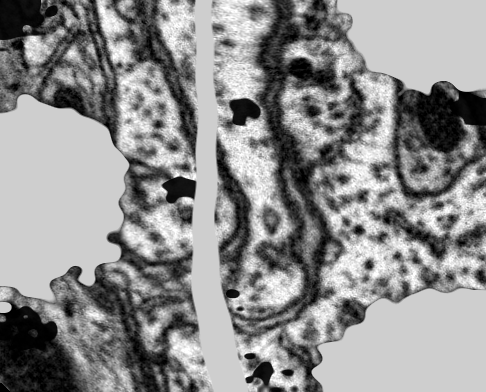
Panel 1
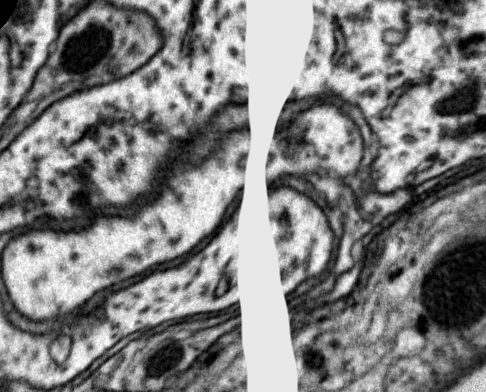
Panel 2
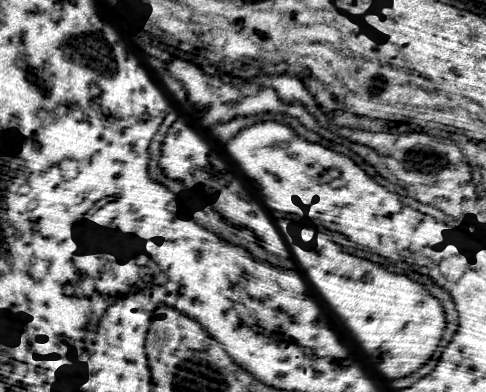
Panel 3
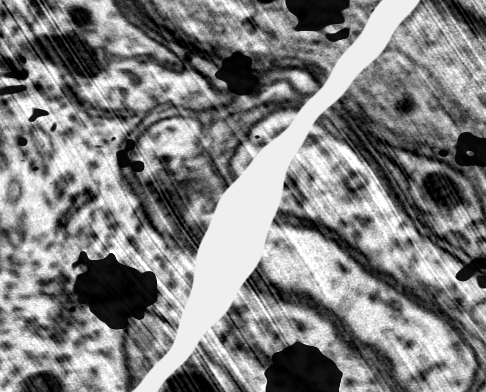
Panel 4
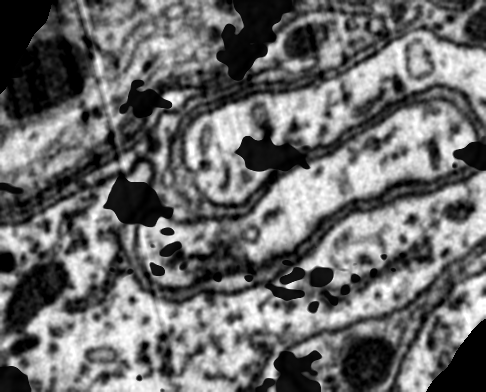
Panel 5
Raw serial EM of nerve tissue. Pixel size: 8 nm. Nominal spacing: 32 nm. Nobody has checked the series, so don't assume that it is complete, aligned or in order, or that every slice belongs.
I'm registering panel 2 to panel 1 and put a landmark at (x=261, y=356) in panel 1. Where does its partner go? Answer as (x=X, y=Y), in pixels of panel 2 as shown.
(x=402, y=132)

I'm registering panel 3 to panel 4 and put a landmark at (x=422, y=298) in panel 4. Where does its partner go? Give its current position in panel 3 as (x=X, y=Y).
(x=394, y=264)

